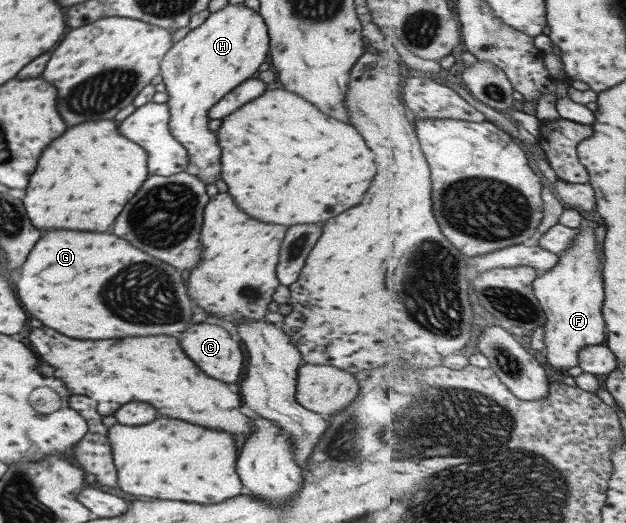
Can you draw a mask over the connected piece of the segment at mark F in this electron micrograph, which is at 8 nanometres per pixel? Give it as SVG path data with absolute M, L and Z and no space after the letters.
M580 227L579 233L573 238L573 246L567 248L560 255L560 262L547 272L542 272L540 277L534 282L534 290L537 298L541 302L541 308L546 312L548 321L544 326L544 356L548 363L555 369L561 368L563 371L569 368L580 366L580 350L595 344L605 344L608 340L605 334L606 320L603 320L604 300L605 300L605 280L604 268L601 268L602 249L597 248L597 238L595 230L590 227Z

